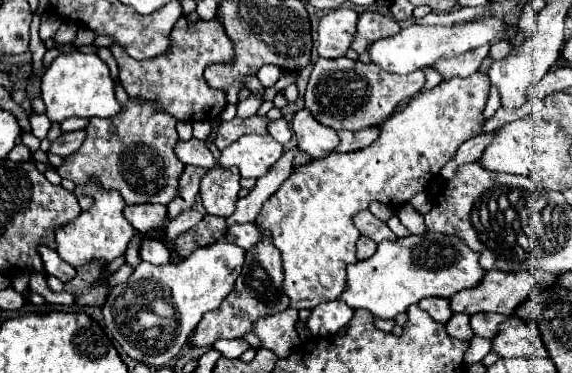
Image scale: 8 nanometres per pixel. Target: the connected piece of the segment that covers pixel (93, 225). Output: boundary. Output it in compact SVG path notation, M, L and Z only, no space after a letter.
M89 178L83 186L75 186L75 196L91 196L93 206L89 210L83 210L71 224L63 224L57 228L57 252L59 256L69 262L71 266L85 266L91 260L103 260L113 262L117 256L123 256L131 238L135 236L133 226L123 216L125 200L117 190L105 190L95 182L95 178Z

